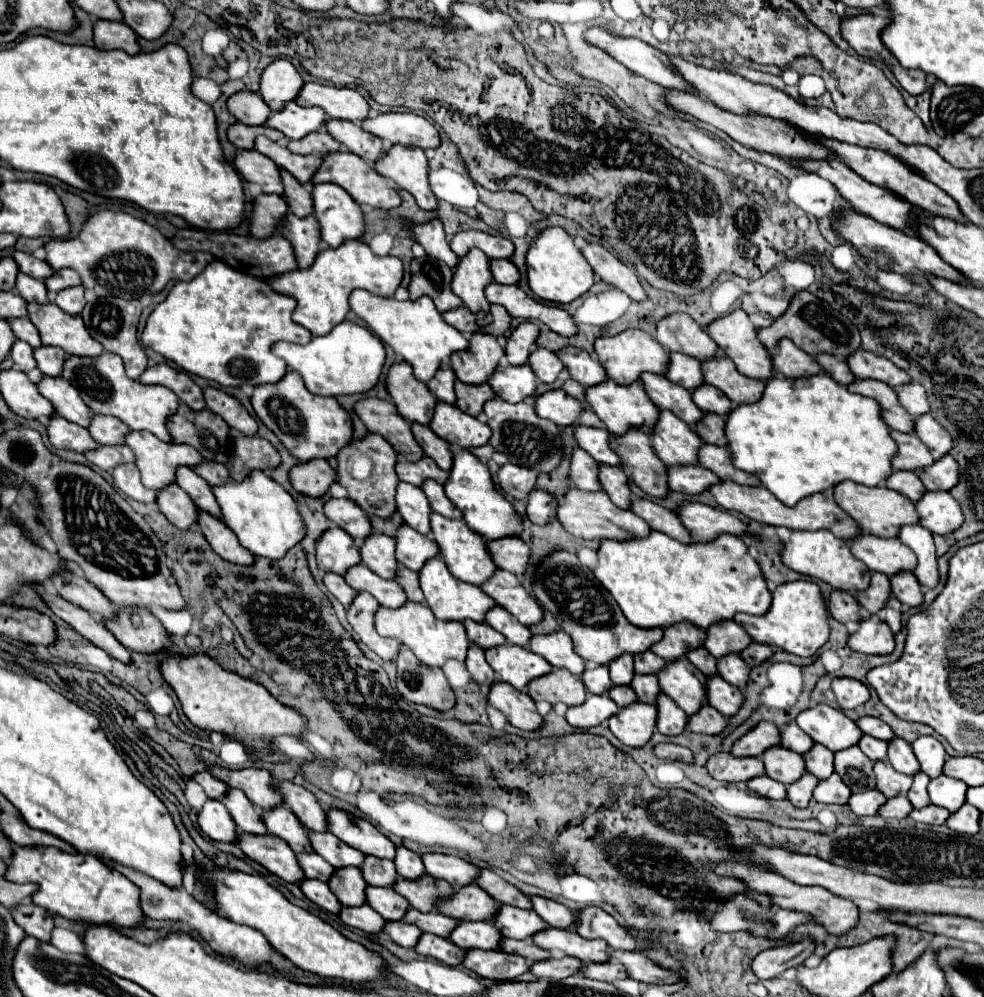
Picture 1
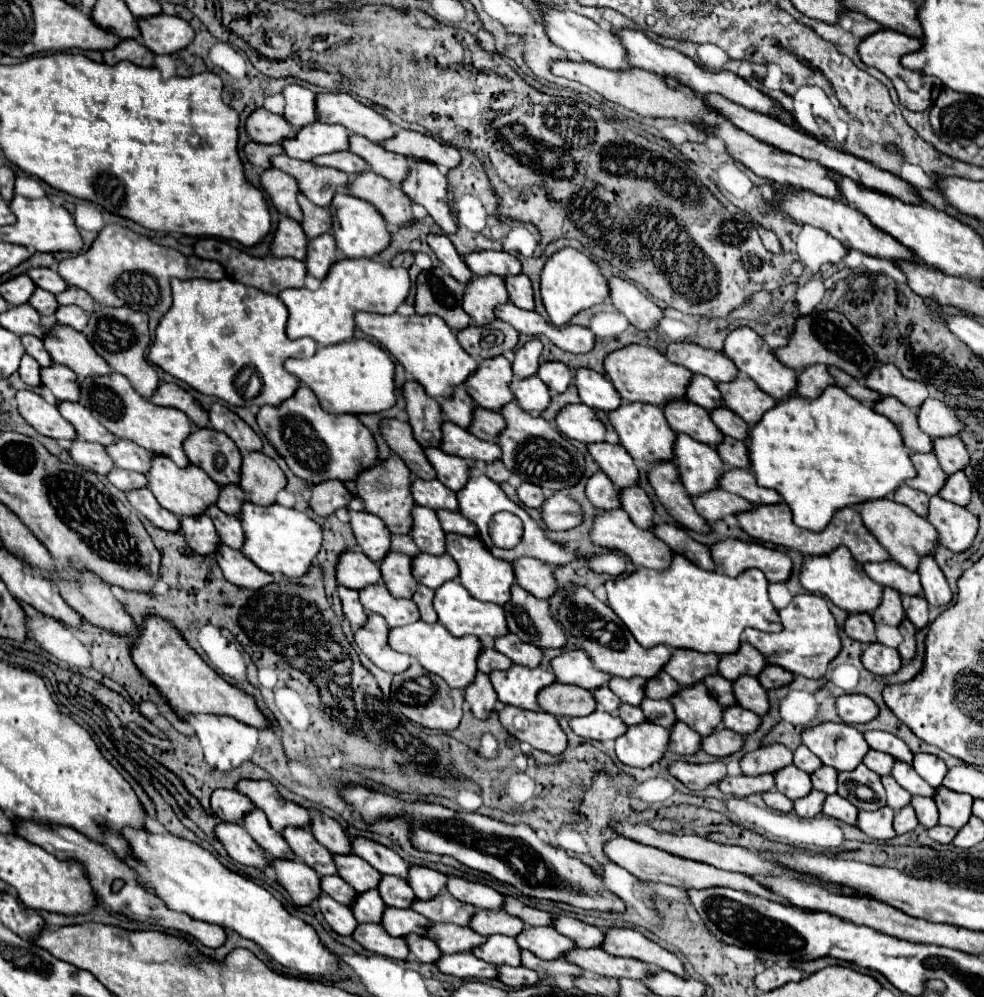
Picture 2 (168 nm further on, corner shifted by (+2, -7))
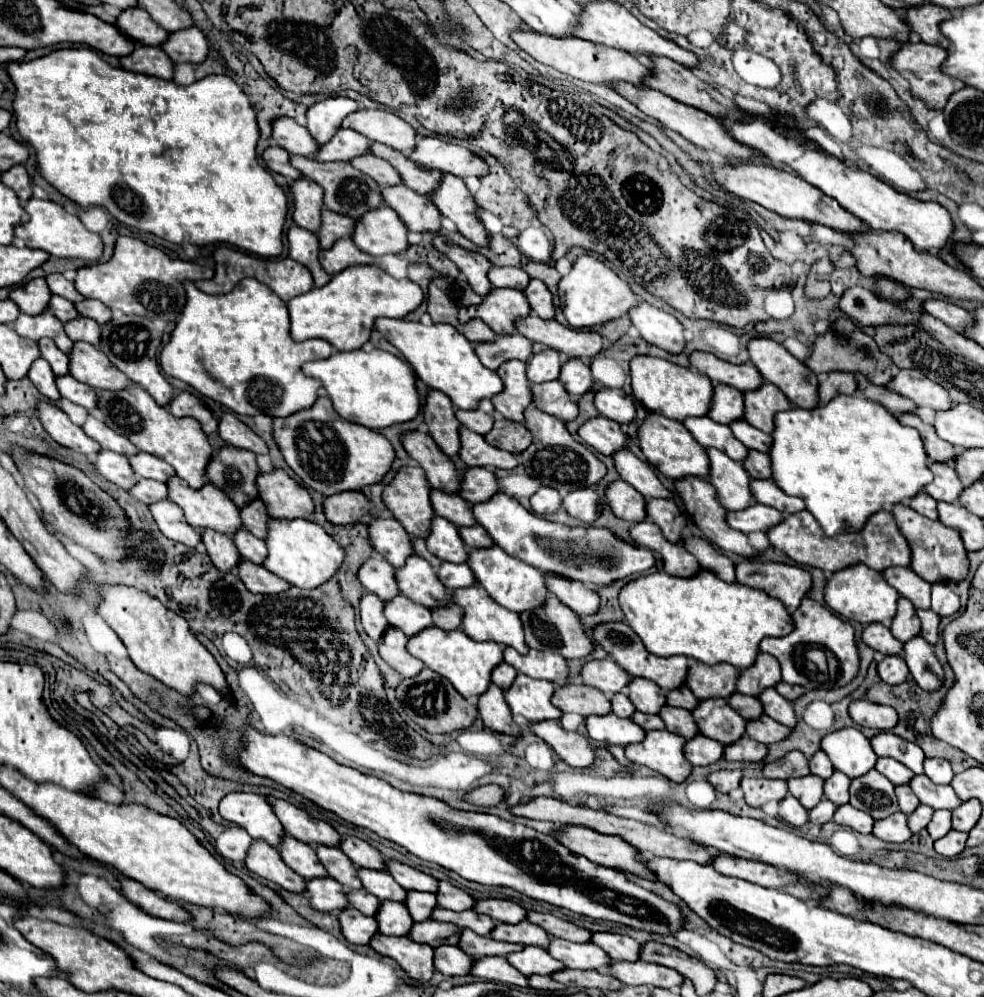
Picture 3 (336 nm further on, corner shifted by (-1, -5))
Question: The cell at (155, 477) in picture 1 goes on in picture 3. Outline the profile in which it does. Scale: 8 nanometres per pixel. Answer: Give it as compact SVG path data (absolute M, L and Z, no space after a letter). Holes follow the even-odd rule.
M177 474L171 476L167 480L167 490L169 490L169 500L175 502L183 514L185 514L185 520L193 526L193 528L213 528L217 532L223 532L227 536L233 536L239 528L241 528L241 518L237 518L237 506L217 488L213 486L211 482L203 484L203 488L195 490L191 488L185 480L181 480Z

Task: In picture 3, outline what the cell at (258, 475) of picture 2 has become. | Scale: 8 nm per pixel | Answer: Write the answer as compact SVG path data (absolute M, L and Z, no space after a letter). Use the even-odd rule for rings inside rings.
M285 470L261 472L257 476L259 498L273 518L307 518L313 520L313 500L307 488L299 486Z

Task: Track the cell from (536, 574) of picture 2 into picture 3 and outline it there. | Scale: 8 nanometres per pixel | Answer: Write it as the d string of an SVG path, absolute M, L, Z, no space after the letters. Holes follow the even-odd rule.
M543 574L547 592L555 594L565 606L577 614L593 614L599 608L599 596L595 590L577 580L565 580L559 574Z

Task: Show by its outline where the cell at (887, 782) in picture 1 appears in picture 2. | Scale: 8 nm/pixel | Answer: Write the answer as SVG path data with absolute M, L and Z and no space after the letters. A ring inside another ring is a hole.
M884 776L882 784L884 784L886 792L888 792L888 806L892 810L900 810L900 808L904 808L904 806L910 804L910 800L912 800L910 792L906 792L892 776Z

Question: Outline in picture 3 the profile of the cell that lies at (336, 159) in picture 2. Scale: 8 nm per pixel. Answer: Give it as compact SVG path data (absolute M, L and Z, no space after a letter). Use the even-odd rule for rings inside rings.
M363 154L357 156L353 160L349 160L351 166L355 166L357 170L361 170L363 174L371 176L379 186L391 186L391 184L399 184L399 174L397 170L393 170L393 166L389 162L385 162L383 158L377 158L373 154Z

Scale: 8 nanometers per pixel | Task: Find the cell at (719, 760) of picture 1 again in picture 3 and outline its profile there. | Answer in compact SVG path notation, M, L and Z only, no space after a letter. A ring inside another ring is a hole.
M743 778L741 790L749 806L763 806L769 800L781 800L787 794L785 780L767 780L767 778Z

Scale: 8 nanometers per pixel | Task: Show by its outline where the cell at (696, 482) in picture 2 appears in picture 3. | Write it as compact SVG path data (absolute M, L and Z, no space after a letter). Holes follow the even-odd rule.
M705 448L705 452L709 456L707 482L713 484L721 506L727 510L743 510L743 506L751 506L755 502L749 494L751 476L741 462L731 460L717 448Z

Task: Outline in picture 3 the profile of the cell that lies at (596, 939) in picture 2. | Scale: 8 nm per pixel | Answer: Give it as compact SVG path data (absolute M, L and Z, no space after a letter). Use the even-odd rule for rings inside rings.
M595 932L591 936L591 942L603 948L609 958L613 960L637 960L639 958L639 942L635 942L629 936L623 934L611 934L611 932Z

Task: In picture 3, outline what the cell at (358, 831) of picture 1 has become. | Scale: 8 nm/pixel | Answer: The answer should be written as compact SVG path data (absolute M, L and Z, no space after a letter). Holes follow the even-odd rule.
M385 860L387 872L403 886L405 890L423 890L423 892L435 892L437 890L437 880L425 872L419 872L403 862L397 860Z

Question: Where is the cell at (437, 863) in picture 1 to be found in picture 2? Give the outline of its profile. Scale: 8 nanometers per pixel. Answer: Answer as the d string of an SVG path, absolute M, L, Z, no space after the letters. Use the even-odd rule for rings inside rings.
M448 876L448 892L466 904L472 904L476 908L486 910L502 910L504 896L496 892L494 888L480 884L480 882L468 882L458 876Z

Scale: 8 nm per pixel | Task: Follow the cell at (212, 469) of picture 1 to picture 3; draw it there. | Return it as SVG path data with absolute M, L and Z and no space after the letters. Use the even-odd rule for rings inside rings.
M259 498L247 502L243 508L239 508L239 516L241 516L243 528L247 528L257 538L265 538L265 522L269 516L265 510L265 504Z

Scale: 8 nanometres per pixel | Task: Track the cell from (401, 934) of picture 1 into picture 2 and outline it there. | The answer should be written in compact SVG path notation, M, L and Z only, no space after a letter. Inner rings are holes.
M410 934L406 936L406 942L410 946L412 958L420 960L424 964L434 964L438 960L438 956L442 956L442 952L436 948L436 942L418 934Z

